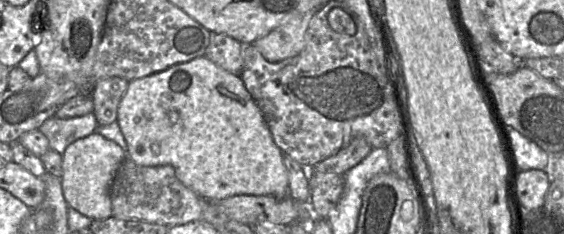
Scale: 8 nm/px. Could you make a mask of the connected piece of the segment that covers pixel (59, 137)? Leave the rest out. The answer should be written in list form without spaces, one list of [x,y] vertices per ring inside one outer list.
[[[94,113],[68,119],[53,116],[40,127],[49,141],[50,150],[64,154],[66,148],[78,139],[94,133],[98,127]]]

